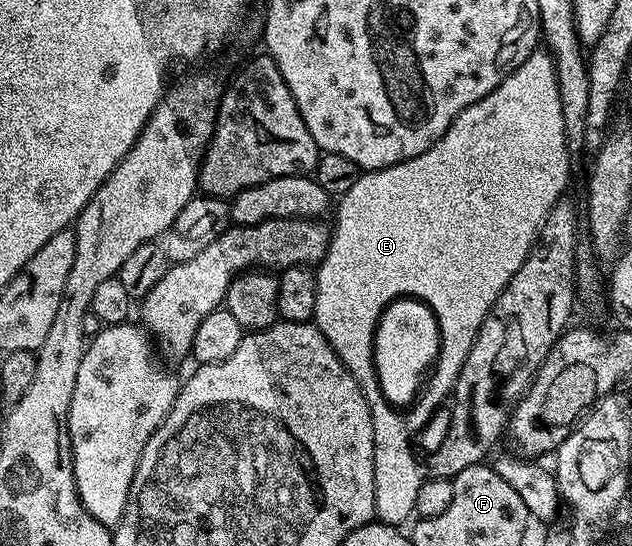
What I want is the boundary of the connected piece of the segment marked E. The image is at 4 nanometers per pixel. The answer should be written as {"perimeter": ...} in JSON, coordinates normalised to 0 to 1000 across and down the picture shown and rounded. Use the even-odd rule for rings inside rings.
{"perimeter":[[[851,88],[840,103],[834,103],[834,110],[828,110],[828,117],[821,125],[815,125],[794,147],[790,161],[783,161],[775,172],[764,176],[764,183],[745,190],[745,198],[726,205],[726,212],[710,229],[707,242],[701,242],[701,249],[695,256],[688,256],[688,264],[682,264],[682,271],[676,271],[676,278],[604,311],[576,313],[571,326],[562,330],[555,352],[538,357],[535,370],[540,372],[535,377],[532,372],[530,377],[533,421],[530,414],[514,471],[508,474],[498,495],[502,533],[498,535],[495,590],[505,601],[505,608],[511,608],[517,630],[524,630],[524,637],[533,647],[540,665],[555,681],[555,689],[562,689],[562,703],[568,703],[568,711],[578,720],[578,731],[587,747],[587,769],[593,791],[593,923],[590,938],[595,954],[606,956],[612,963],[633,965],[634,956],[644,954],[642,958],[646,958],[655,947],[657,914],[663,908],[663,894],[669,881],[669,853],[660,848],[660,839],[653,833],[655,819],[642,811],[644,784],[647,778],[668,775],[668,767],[684,767],[691,742],[703,729],[706,734],[712,727],[717,707],[723,701],[726,681],[733,674],[733,659],[739,659],[739,645],[745,637],[764,586],[774,577],[774,566],[780,562],[783,549],[796,535],[796,527],[802,527],[809,505],[815,505],[815,498],[821,498],[828,476],[834,476],[834,462],[843,452],[843,443],[850,436],[850,427],[866,388],[872,388],[872,381],[881,375],[884,364],[892,357],[888,353],[892,352],[894,339],[900,333],[900,295],[903,295],[903,284],[900,273],[894,269],[891,201],[884,190],[884,154],[878,139],[875,106],[861,90]],[[634,531],[653,531],[653,538],[672,538],[672,546],[679,546],[679,553],[685,553],[685,560],[691,560],[691,575],[698,575],[698,599],[704,603],[704,656],[698,656],[698,678],[691,678],[688,690],[680,696],[679,722],[672,722],[671,734],[665,736],[646,771],[623,762],[612,749],[609,736],[597,722],[597,700],[590,700],[590,676],[584,672],[584,610],[590,606],[590,582],[597,582],[597,568],[603,568],[603,553],[609,553],[609,546],[622,546],[622,538],[634,538]]]}

